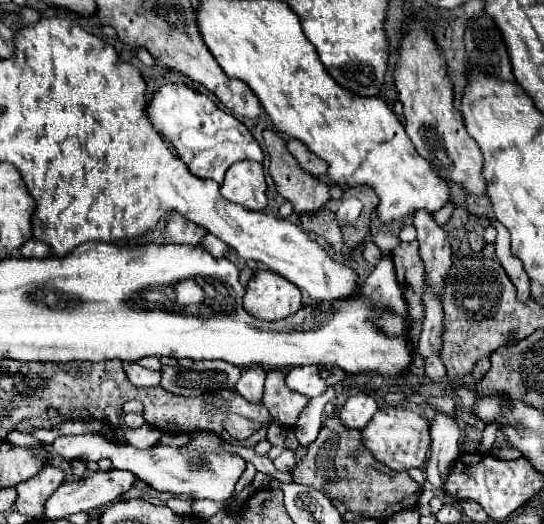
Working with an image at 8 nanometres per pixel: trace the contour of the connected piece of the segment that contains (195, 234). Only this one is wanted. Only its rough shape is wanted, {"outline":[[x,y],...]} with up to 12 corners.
{"outline":[[172,213],[164,243],[200,245],[206,229]]}

